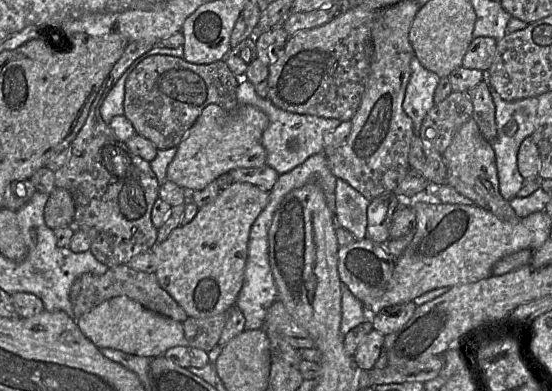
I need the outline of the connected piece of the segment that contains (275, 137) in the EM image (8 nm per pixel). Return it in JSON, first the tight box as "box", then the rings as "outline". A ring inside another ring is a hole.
{"box":[237,79,342,174],"outline":[[[240,79],[237,88],[239,105],[252,105],[263,111],[269,124],[262,135],[262,145],[267,152],[266,165],[283,174],[304,163],[310,156],[325,152],[326,139],[342,123],[339,119],[290,113],[275,106],[268,98],[262,98],[255,92],[247,79]]]}

